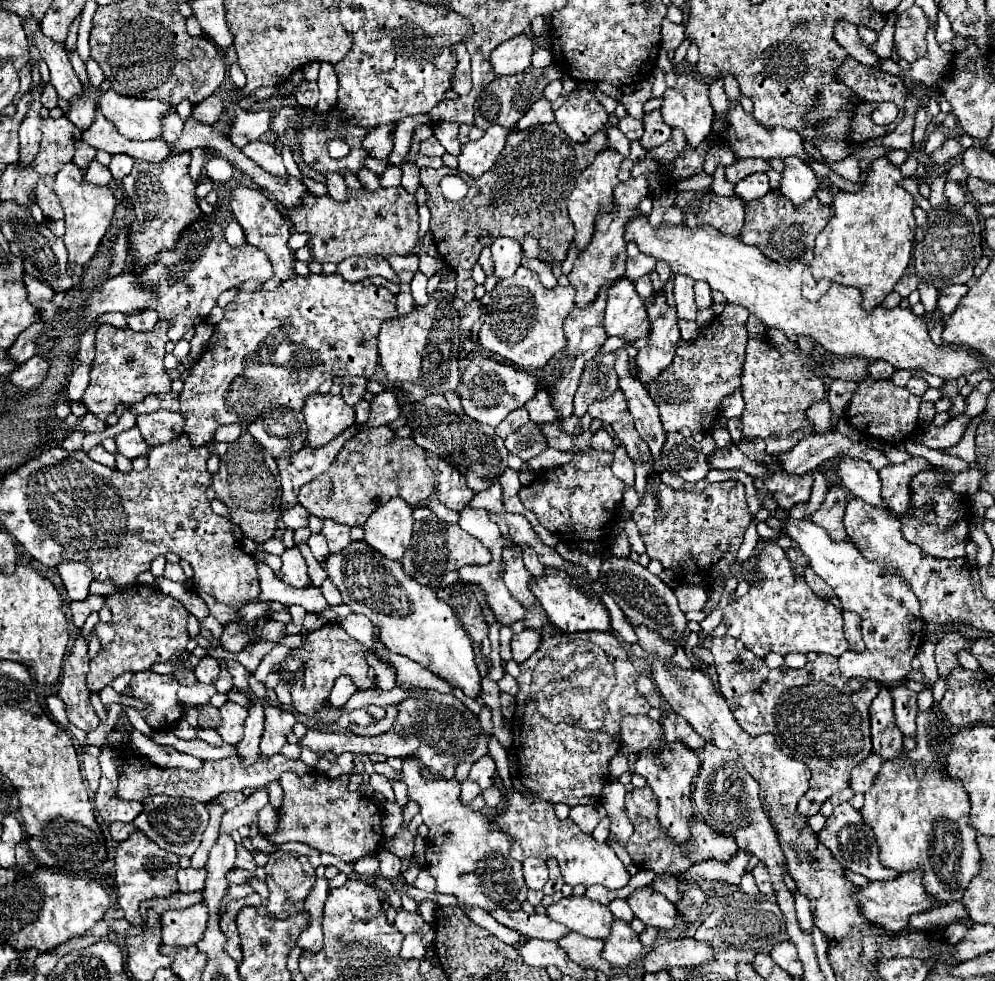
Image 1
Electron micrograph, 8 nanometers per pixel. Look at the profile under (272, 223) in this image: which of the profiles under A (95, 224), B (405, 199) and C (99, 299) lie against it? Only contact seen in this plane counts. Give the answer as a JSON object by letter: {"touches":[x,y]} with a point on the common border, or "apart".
{"A":"apart","B":{"touches":[288,219]},"C":{"touches":[264,253]}}

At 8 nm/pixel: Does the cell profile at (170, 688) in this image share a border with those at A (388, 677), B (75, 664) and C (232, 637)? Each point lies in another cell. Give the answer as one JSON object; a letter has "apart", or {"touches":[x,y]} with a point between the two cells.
{"A":"apart","B":"apart","C":"apart"}

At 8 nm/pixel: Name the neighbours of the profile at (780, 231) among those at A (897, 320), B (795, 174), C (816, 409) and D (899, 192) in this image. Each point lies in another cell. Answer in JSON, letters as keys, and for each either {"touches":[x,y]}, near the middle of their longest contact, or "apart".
{"A":{"touches":[769,257]},"B":{"touches":[792,202]},"C":"apart","D":{"touches":[817,233]}}

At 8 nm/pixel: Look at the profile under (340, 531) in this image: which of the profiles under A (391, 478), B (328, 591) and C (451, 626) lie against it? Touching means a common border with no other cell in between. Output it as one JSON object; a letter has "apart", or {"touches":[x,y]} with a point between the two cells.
{"A":{"touches":[337,521]},"B":"apart","C":{"touches":[342,548]}}

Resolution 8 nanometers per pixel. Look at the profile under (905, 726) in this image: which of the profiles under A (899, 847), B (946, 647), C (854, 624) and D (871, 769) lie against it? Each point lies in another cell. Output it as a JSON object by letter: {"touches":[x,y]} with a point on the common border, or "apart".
{"A":{"touches":[915,724]},"B":"apart","C":"apart","D":"apart"}

